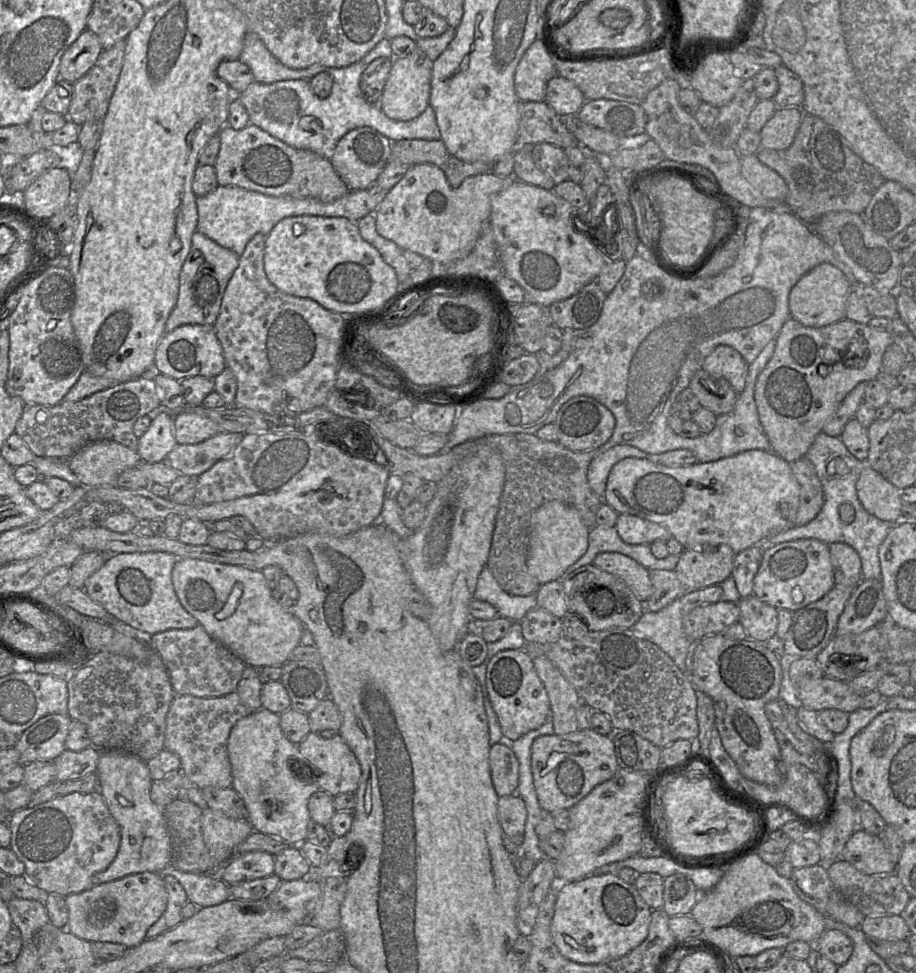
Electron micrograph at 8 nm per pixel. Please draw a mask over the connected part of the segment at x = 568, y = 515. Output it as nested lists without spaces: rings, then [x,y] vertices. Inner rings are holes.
[[[557,500],[544,503],[533,512],[530,520],[526,560],[528,572],[540,584],[559,580],[568,567],[587,551],[589,532],[590,528],[574,507]]]

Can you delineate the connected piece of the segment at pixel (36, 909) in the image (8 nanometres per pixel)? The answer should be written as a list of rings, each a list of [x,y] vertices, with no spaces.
[[[13,897],[7,905],[13,926],[20,930],[23,943],[50,922],[45,905],[41,901]]]

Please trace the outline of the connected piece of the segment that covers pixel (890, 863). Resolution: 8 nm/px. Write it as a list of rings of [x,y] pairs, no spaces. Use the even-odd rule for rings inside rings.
[[[861,828],[851,835],[839,859],[849,862],[867,875],[895,873],[898,863],[877,835]]]

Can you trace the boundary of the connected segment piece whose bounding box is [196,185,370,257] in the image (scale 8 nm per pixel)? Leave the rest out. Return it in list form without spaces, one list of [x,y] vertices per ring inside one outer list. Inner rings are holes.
[[[220,186],[204,196],[196,197],[198,211],[197,231],[213,240],[220,246],[235,252],[239,257],[245,251],[247,243],[256,235],[262,234],[265,237],[274,226],[284,218],[292,216],[310,215],[322,217],[343,217],[352,222],[358,222],[363,217],[370,214],[366,201],[367,190],[348,191],[341,198],[325,203],[313,198],[298,198],[291,196],[268,196],[259,192],[249,191],[237,186]]]

